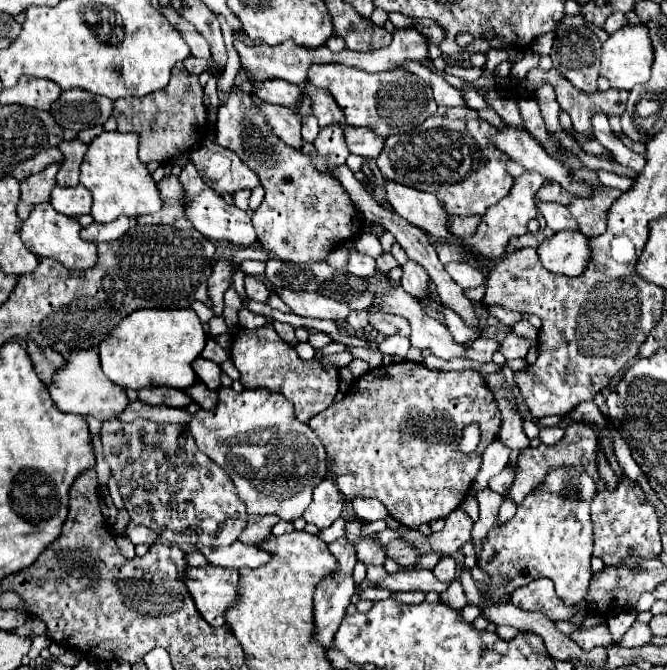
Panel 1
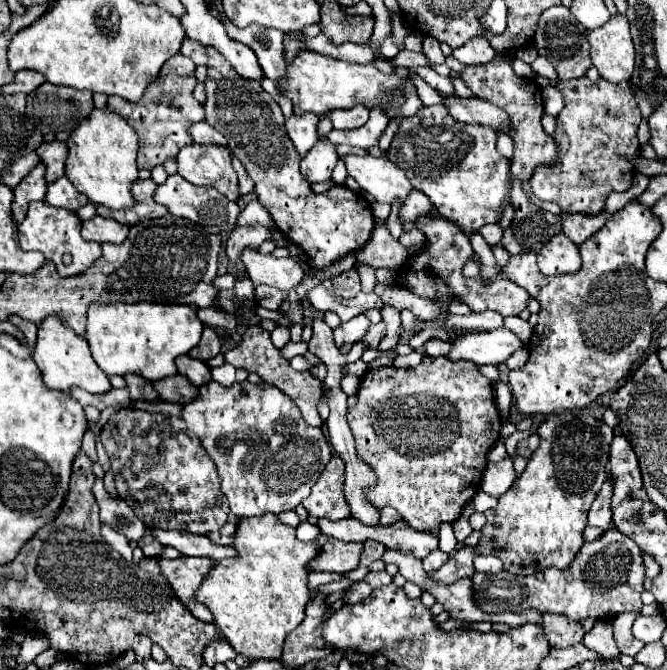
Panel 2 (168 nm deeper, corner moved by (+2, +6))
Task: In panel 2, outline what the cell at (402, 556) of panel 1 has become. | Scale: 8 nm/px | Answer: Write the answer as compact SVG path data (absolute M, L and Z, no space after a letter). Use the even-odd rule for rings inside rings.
M366 541L364 543L364 551L360 555L360 565L372 565L374 561L382 559L386 547L382 543L376 543L376 541Z

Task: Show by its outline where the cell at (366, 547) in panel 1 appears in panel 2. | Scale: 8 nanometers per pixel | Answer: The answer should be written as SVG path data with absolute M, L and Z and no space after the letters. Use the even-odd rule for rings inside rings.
M318 535L316 539L322 547L320 555L310 563L312 571L336 571L348 573L360 565L362 543L342 543L338 539L330 539L326 535Z

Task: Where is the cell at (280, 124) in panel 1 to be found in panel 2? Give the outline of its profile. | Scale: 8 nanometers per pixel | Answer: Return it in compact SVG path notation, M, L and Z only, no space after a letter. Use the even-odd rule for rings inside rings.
M290 115L286 119L286 131L288 131L288 137L292 139L296 151L304 157L306 151L318 141L318 135L316 135L316 125L318 125L320 117L318 115Z

